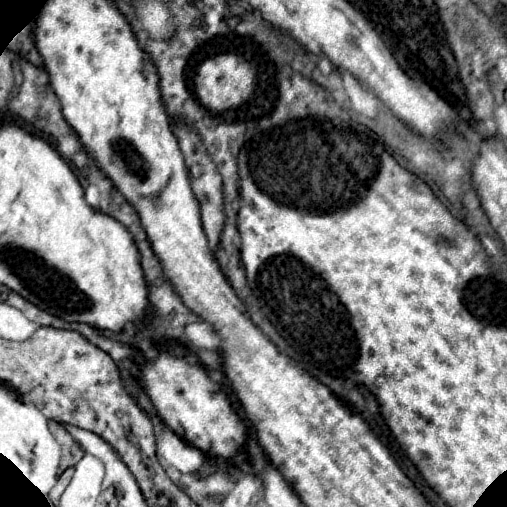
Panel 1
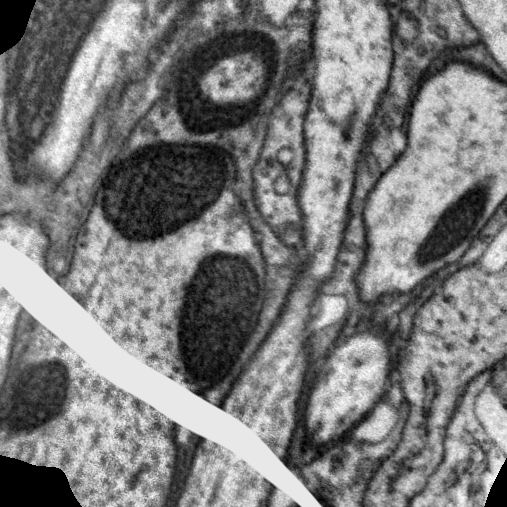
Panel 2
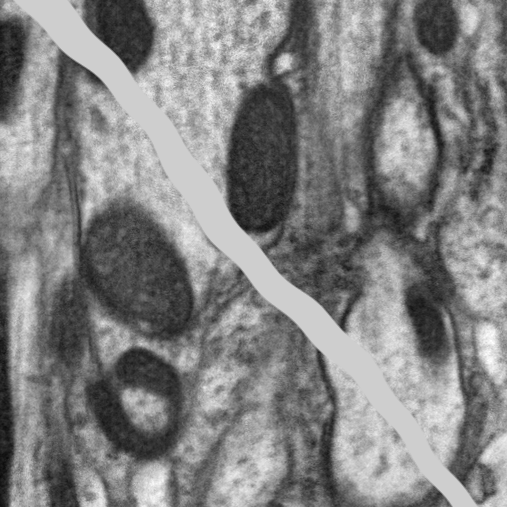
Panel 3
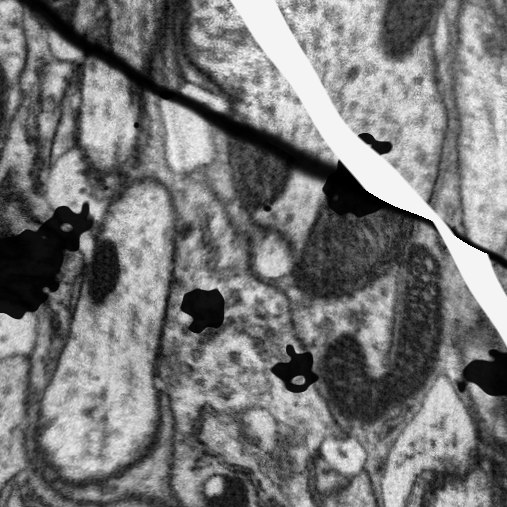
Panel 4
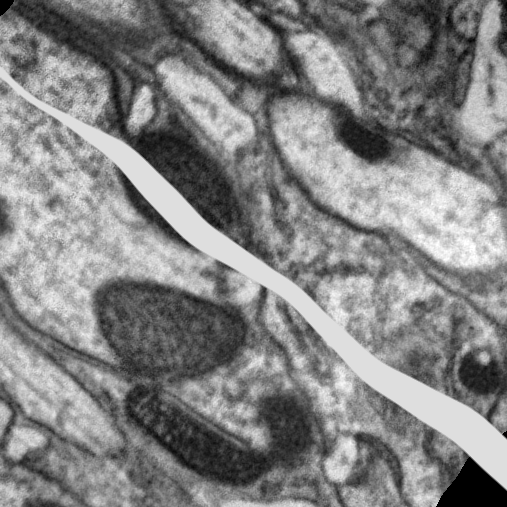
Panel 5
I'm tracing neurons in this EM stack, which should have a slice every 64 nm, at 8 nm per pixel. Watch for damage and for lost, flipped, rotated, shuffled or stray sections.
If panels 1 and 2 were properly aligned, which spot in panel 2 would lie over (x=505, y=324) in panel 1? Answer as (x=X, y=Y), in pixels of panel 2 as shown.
(x=35, y=414)

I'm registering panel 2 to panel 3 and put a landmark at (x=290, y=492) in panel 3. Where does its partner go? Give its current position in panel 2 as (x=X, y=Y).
(x=396, y=56)

